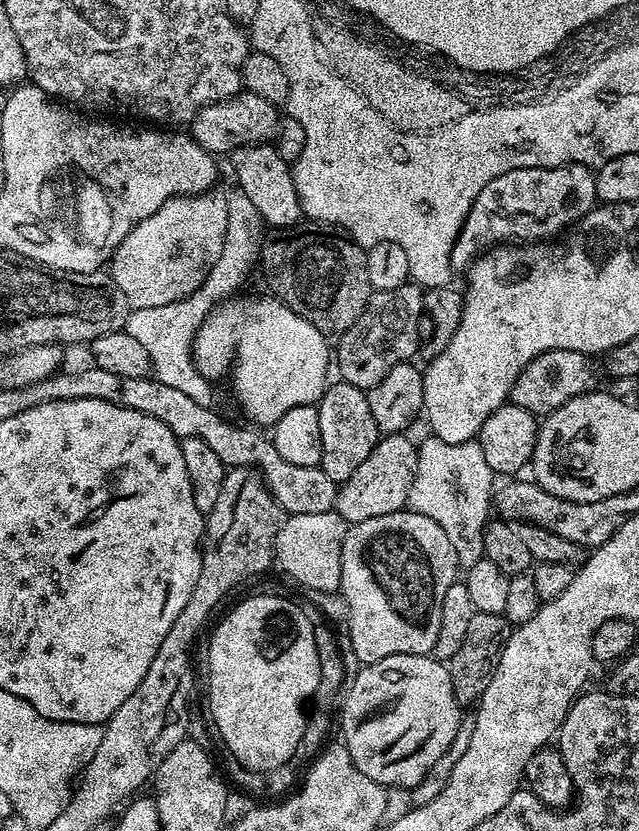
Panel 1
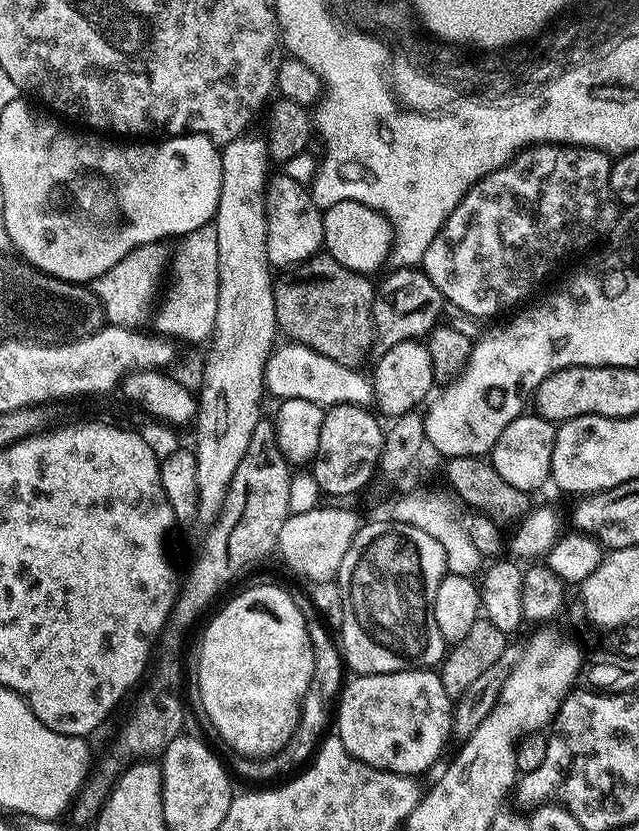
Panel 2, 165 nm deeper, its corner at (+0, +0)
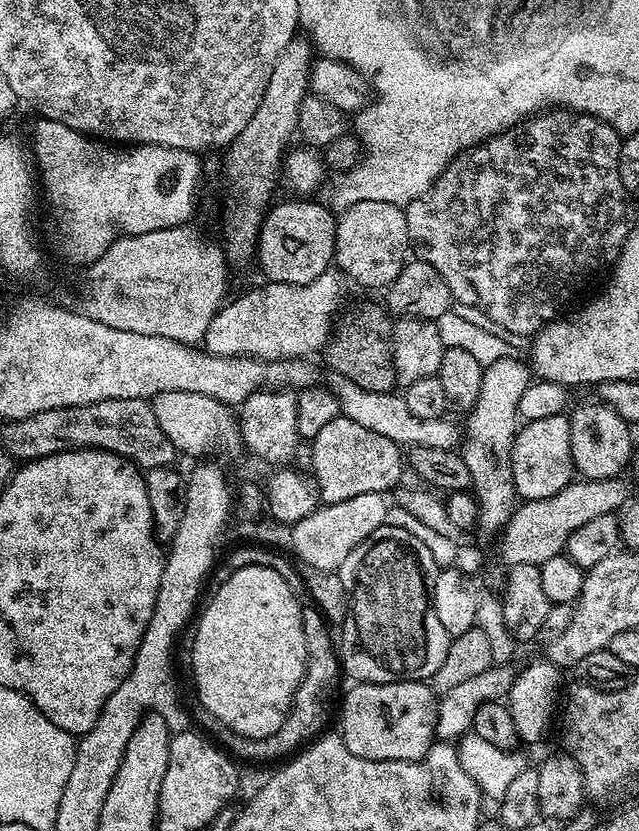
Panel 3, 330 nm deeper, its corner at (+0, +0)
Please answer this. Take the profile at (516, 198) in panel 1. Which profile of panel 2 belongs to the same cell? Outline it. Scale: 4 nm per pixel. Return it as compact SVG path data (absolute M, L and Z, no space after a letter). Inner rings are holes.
M537 144L526 148L518 153L506 166L494 170L486 178L482 178L474 185L468 193L458 202L458 206L446 218L442 230L430 242L422 261L422 271L428 275L430 282L438 286L438 290L444 295L445 301L452 304L460 312L465 312L468 316L496 316L499 312L504 312L507 308L515 309L519 300L527 301L532 291L551 274L556 268L559 260L567 258L571 252L580 252L583 248L591 246L595 240L600 240L604 235L611 233L616 227L618 215L618 201L610 190L610 174L612 173L612 160L608 153L600 152L596 148L577 148L575 146L561 146L559 144Z

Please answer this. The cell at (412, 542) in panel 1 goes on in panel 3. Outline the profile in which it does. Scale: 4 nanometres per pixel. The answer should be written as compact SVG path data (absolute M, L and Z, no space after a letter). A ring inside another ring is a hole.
M385 523L380 529L374 530L360 545L354 546L354 550L348 553L338 573L342 582L347 585L350 624L353 624L356 628L345 627L343 629L345 632L341 636L338 636L338 655L343 675L347 679L349 676L349 681L362 684L389 684L390 682L398 682L399 680L427 681L438 670L438 666L442 666L442 658L446 658L446 650L450 643L450 637L446 634L446 630L442 630L442 622L438 622L438 614L434 614L434 606L432 605L432 587L436 581L437 571L437 562L430 554L426 542L420 539L415 531L412 532L408 528L399 528L390 523Z

